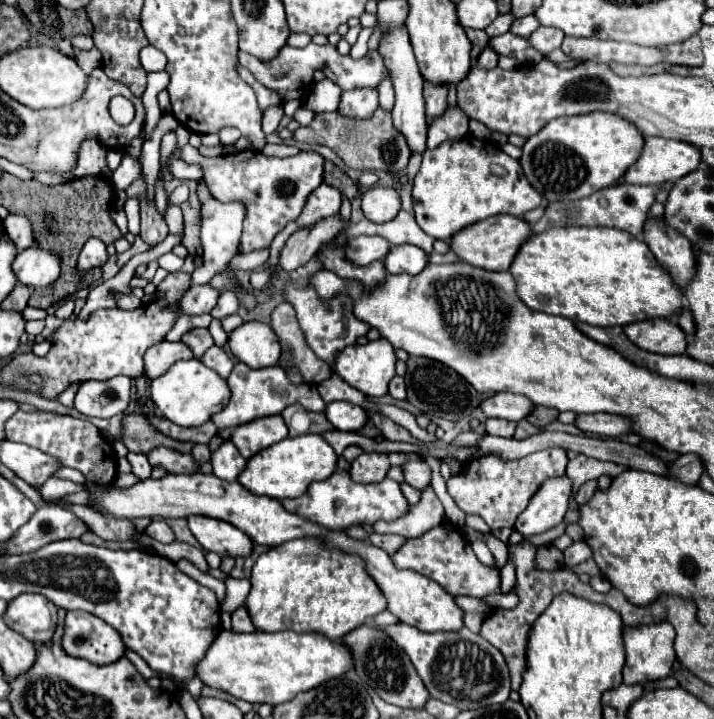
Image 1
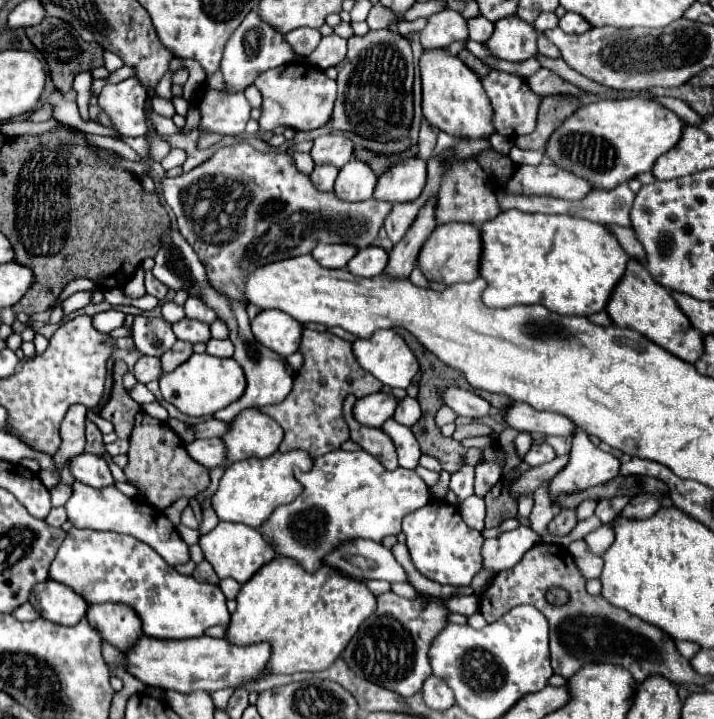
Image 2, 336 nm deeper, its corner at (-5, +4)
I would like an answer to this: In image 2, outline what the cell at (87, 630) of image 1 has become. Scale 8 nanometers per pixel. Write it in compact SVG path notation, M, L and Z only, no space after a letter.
M99 603L87 611L89 625L101 635L103 641L117 649L127 649L141 631L141 619L129 605L123 603Z

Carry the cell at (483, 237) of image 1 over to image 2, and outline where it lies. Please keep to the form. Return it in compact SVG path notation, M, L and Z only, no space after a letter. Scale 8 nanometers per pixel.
M447 223L435 227L435 231L427 237L427 241L419 251L417 267L421 269L427 281L437 281L445 285L473 281L479 277L479 253L481 253L479 229L475 225Z

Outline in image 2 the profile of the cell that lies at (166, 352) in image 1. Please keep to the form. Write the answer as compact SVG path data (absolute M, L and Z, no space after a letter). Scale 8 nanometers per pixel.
M143 355L137 363L135 363L135 369L133 369L133 375L139 383L149 383L149 381L155 381L159 379L159 359L157 357L147 357Z

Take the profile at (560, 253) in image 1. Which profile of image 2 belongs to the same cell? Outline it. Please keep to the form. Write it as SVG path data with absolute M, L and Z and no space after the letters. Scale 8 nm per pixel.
M509 209L479 225L479 231L483 245L479 277L487 281L483 291L487 307L539 303L559 315L589 317L605 309L629 261L605 225L571 215L531 215Z

